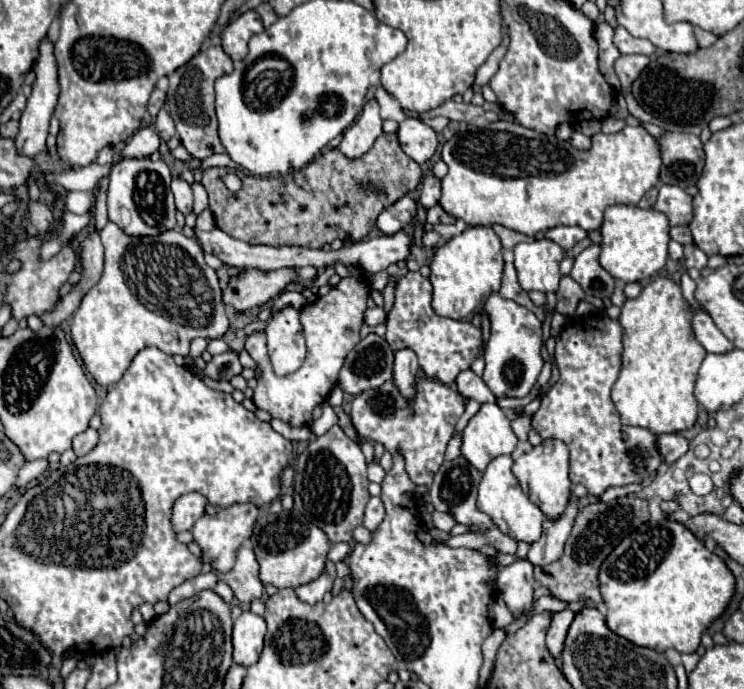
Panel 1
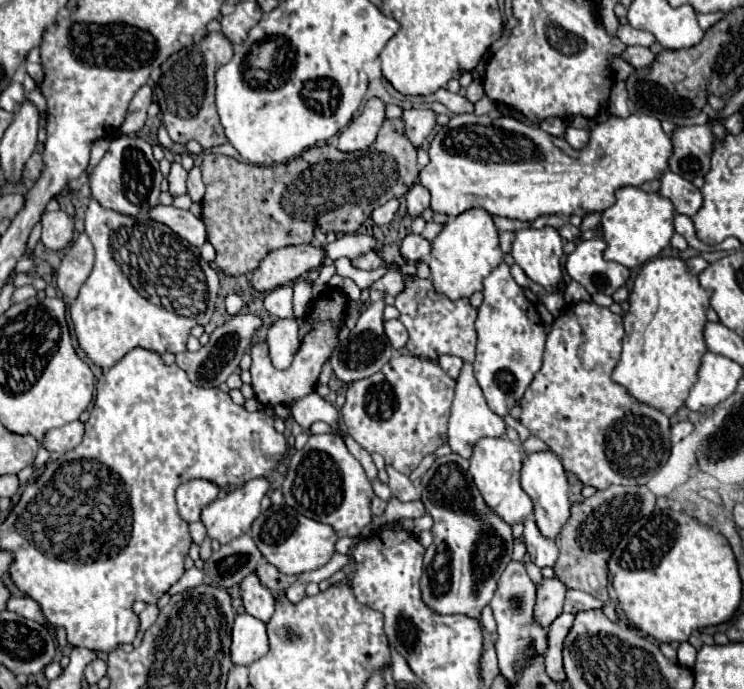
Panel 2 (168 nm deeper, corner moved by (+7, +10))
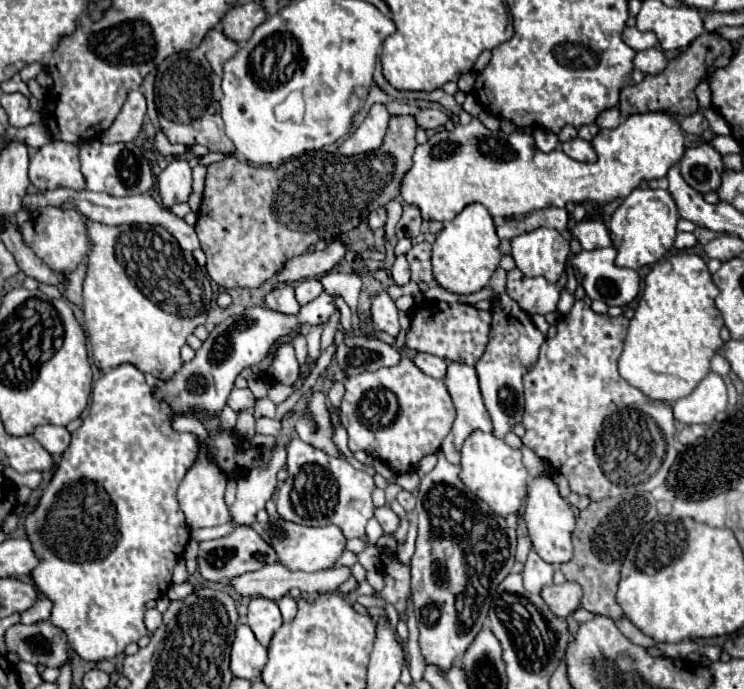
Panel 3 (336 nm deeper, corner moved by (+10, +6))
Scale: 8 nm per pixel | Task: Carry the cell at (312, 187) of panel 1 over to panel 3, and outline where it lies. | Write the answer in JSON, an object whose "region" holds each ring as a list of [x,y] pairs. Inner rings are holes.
{"region":[[[395,115],[389,121],[389,129],[387,129],[381,149],[365,153],[365,155],[343,157],[339,153],[313,151],[297,159],[291,159],[279,165],[277,169],[253,167],[229,155],[225,161],[209,165],[207,177],[205,177],[203,203],[201,203],[199,219],[195,225],[197,237],[207,255],[205,267],[207,267],[209,277],[225,289],[233,289],[233,287],[255,289],[255,287],[261,287],[265,281],[273,279],[285,267],[287,259],[305,253],[309,245],[317,243],[319,239],[331,243],[341,233],[355,229],[363,219],[367,219],[367,215],[373,209],[379,209],[387,201],[397,197],[397,185],[401,177],[409,171],[413,149],[417,147],[415,131],[417,131],[417,123],[413,115]],[[333,161],[339,163],[337,167],[339,173],[331,177],[321,177],[323,171],[327,169],[335,171],[335,167],[329,165]]]}

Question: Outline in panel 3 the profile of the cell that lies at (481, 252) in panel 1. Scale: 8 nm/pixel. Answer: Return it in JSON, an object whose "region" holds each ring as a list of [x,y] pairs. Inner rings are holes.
{"region":[[[481,203],[467,205],[453,221],[447,221],[433,243],[433,275],[441,287],[457,295],[481,291],[489,283],[499,261],[499,237],[489,211]]]}

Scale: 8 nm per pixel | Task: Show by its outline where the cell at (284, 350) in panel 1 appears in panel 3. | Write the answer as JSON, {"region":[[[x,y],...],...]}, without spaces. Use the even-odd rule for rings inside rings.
{"region":[[[281,343],[275,359],[271,363],[271,375],[275,377],[275,381],[283,383],[283,385],[293,385],[299,377],[299,363],[295,359],[295,351],[289,343]]]}

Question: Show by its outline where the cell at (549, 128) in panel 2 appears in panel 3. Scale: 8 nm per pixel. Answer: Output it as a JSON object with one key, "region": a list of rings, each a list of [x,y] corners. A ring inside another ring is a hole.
{"region":[[[537,129],[537,131],[533,133],[533,137],[535,137],[535,147],[537,147],[539,151],[543,151],[543,153],[549,153],[549,151],[553,151],[553,149],[559,145],[557,135],[555,135],[555,133],[549,133],[549,131],[545,131],[545,129]]]}

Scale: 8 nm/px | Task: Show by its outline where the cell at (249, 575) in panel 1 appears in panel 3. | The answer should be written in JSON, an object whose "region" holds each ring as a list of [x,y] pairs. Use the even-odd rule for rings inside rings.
{"region":[[[255,597],[249,601],[249,627],[253,629],[257,641],[263,647],[269,647],[273,633],[281,627],[281,613],[275,601],[269,601],[265,597]]]}

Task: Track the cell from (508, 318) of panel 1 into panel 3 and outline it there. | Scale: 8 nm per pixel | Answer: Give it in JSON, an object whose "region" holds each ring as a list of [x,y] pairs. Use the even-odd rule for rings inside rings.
{"region":[[[497,267],[489,285],[499,293],[499,299],[495,299],[495,303],[493,303],[493,317],[495,317],[495,313],[503,311],[503,307],[505,307],[507,325],[499,325],[493,321],[487,349],[485,349],[483,357],[479,359],[479,363],[475,365],[479,383],[481,383],[483,401],[493,419],[495,437],[505,437],[513,425],[521,423],[521,417],[523,417],[523,383],[521,383],[521,379],[531,369],[531,365],[537,361],[539,347],[545,341],[545,335],[537,331],[537,327],[531,323],[529,315],[505,293],[505,275],[507,275],[505,269]]]}

